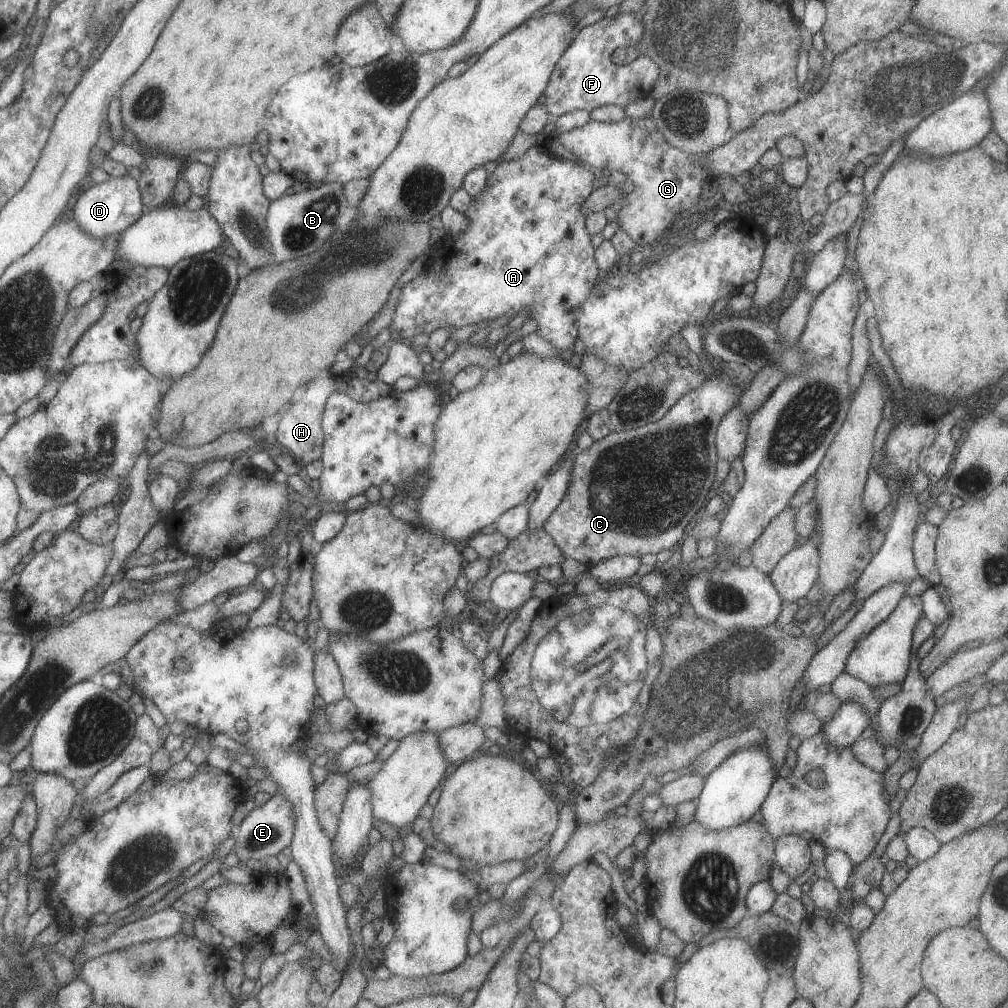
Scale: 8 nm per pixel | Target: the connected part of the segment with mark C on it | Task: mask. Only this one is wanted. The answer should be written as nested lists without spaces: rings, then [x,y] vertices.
[[[714,374],[714,376],[707,377],[698,390],[690,390],[688,394],[684,394],[671,410],[657,422],[646,424],[644,427],[633,429],[632,431],[619,431],[608,434],[600,441],[594,441],[588,450],[576,451],[576,458],[574,458],[574,466],[572,466],[572,478],[570,478],[570,486],[566,492],[566,496],[559,506],[550,514],[550,518],[544,522],[544,531],[554,540],[554,544],[560,548],[560,552],[564,554],[565,559],[571,558],[586,566],[587,570],[594,567],[598,562],[609,560],[616,556],[630,556],[640,559],[646,554],[658,555],[663,550],[671,550],[678,542],[682,541],[684,536],[684,529],[688,526],[693,516],[701,509],[710,488],[714,484],[716,477],[716,466],[719,460],[717,454],[717,447],[715,444],[715,435],[724,414],[739,406],[740,396],[742,396],[744,388],[734,384],[732,378],[728,374]]]

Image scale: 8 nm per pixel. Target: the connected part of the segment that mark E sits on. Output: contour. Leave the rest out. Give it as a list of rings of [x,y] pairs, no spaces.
[[[276,794],[266,804],[261,807],[256,806],[245,816],[238,830],[235,831],[232,850],[237,854],[242,865],[250,859],[263,862],[268,856],[276,856],[290,846],[294,838],[294,826],[296,826],[296,820],[294,820],[290,800],[286,800],[282,794]]]

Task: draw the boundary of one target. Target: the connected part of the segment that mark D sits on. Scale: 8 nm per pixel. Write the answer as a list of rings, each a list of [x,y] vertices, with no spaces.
[[[132,175],[111,177],[88,189],[83,195],[77,197],[73,203],[75,218],[82,224],[82,228],[96,238],[106,238],[112,234],[122,234],[130,226],[138,224],[144,216],[146,208],[142,192],[141,181]]]

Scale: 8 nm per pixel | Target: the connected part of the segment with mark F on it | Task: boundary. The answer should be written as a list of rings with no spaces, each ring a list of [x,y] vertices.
[[[624,13],[604,18],[582,28],[556,63],[544,95],[545,105],[554,118],[575,110],[590,112],[596,107],[616,105],[624,108],[628,103],[650,96],[659,75],[659,65],[647,56],[640,56],[625,66],[612,62],[616,48],[630,48],[641,41],[644,25],[641,14]]]

